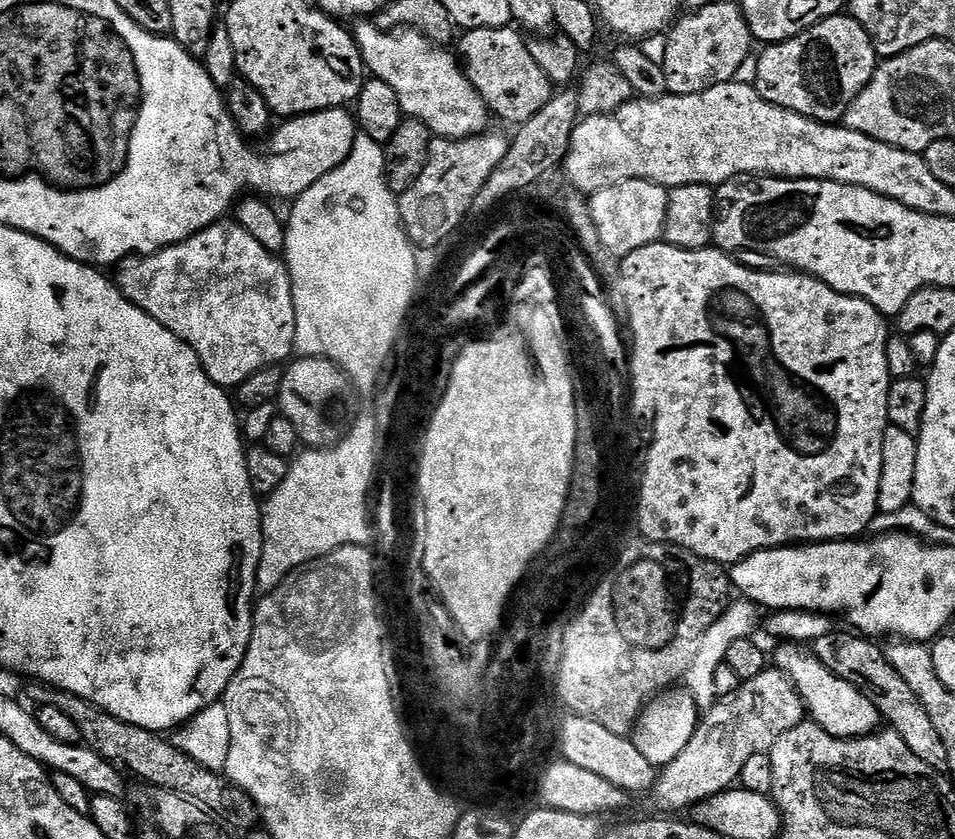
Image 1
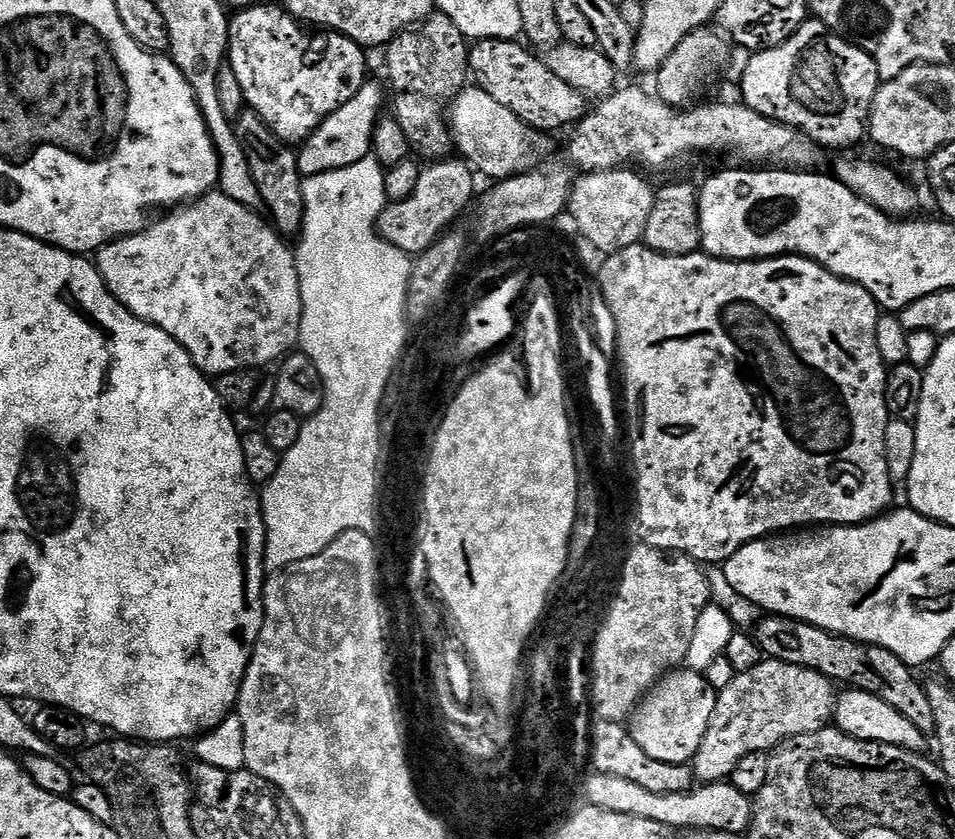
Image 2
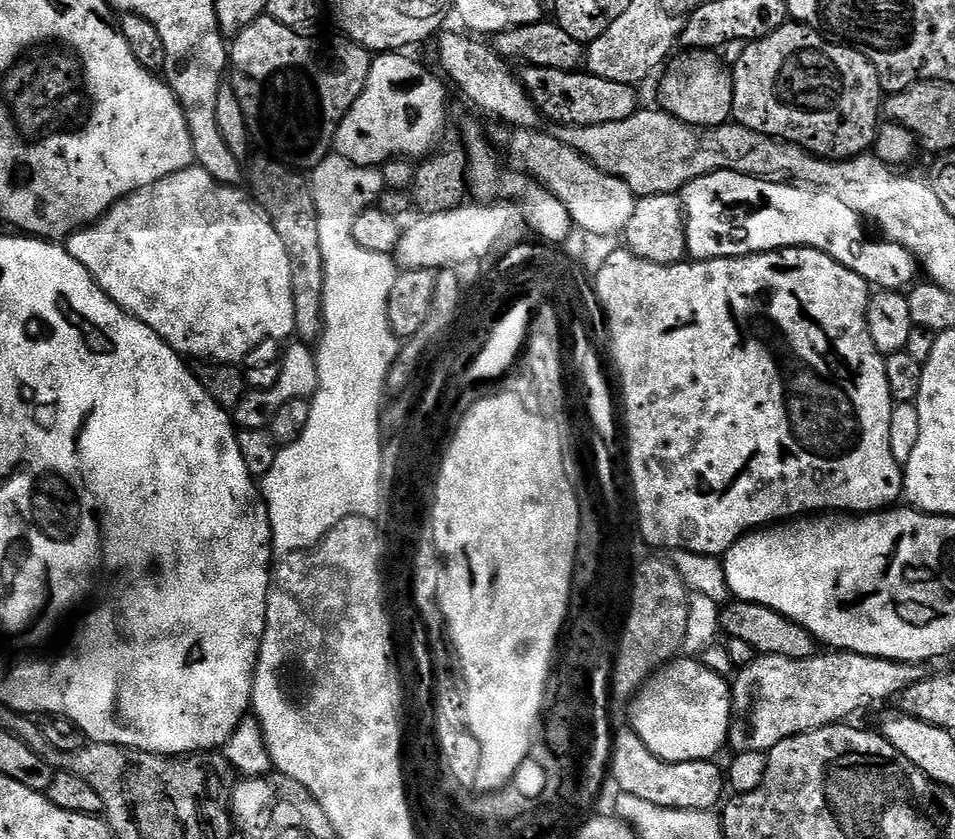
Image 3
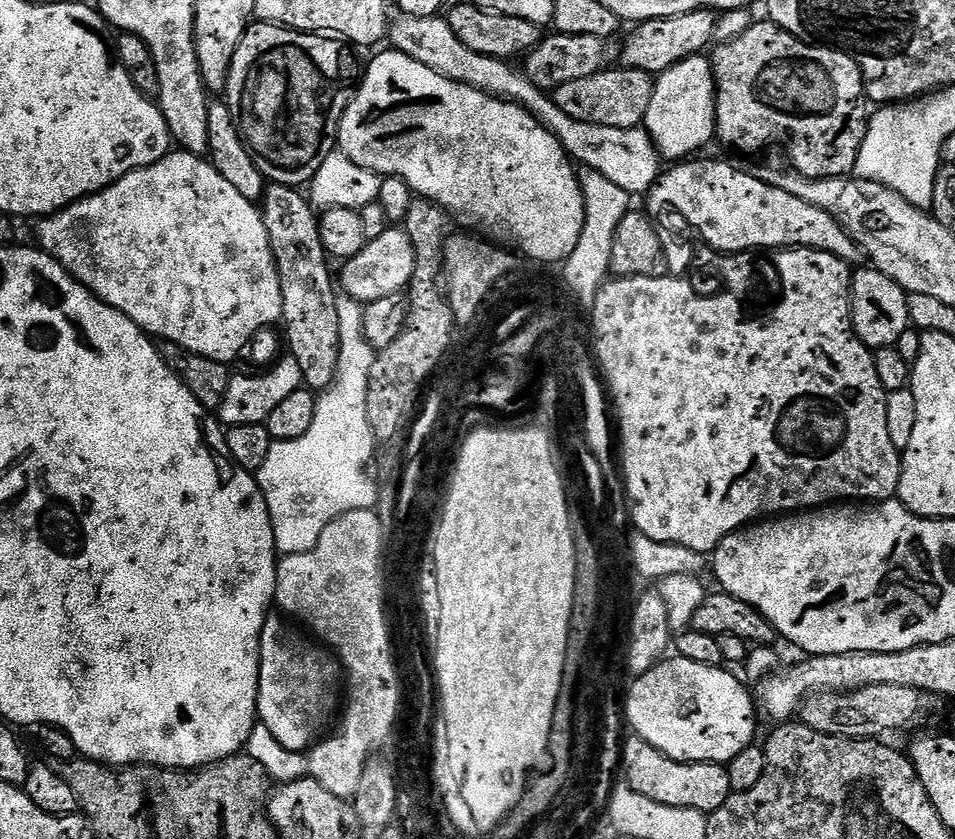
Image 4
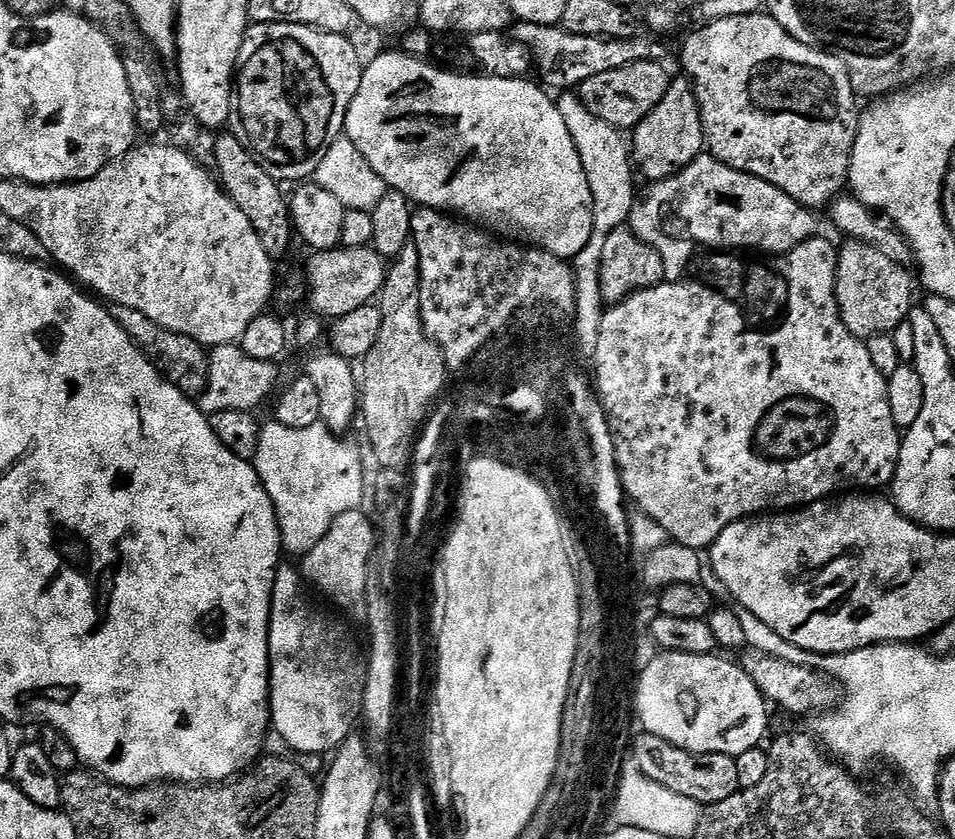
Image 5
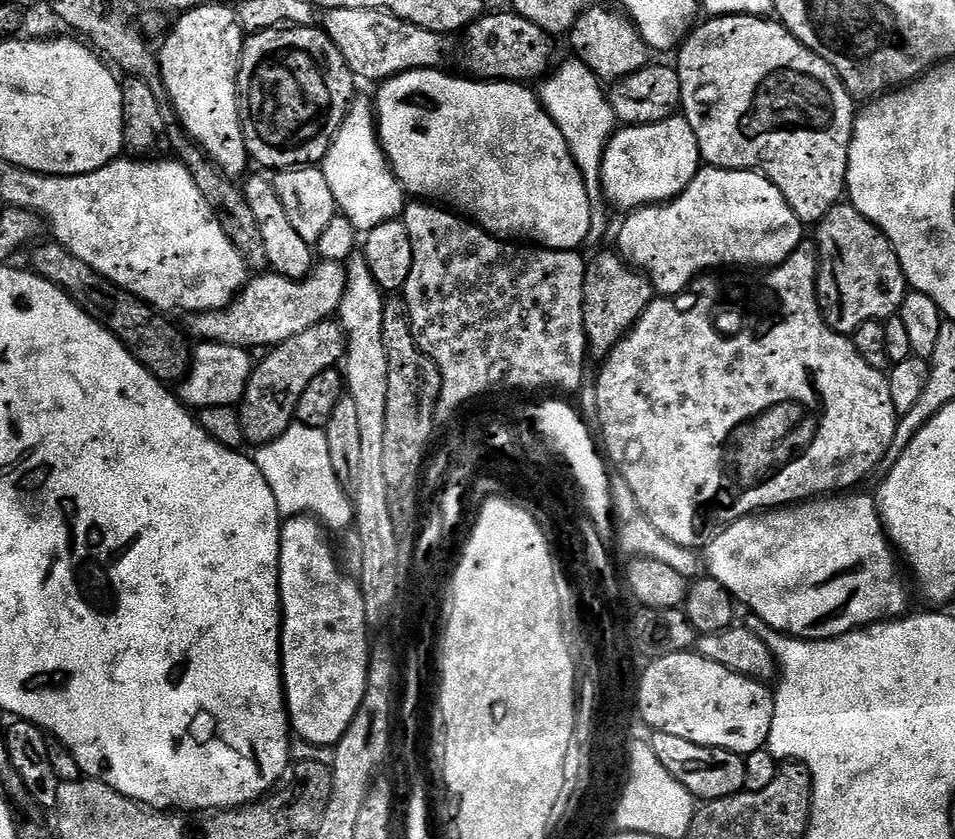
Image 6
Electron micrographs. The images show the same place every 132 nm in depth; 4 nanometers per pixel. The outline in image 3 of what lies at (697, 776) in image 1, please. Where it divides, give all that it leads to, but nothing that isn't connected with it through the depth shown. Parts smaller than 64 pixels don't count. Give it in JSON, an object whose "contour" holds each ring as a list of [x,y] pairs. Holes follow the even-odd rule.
{"contour":[[[828,650],[808,660],[757,655],[731,681],[732,721],[728,744],[733,753],[769,752],[778,742],[810,730],[847,721],[863,708],[899,697],[905,688],[925,679],[920,664],[883,660],[857,652]]]}

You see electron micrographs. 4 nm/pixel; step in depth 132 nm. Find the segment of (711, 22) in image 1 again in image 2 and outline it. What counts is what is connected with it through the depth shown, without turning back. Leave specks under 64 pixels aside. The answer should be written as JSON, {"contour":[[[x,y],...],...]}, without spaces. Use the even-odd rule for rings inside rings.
{"contour":[[[705,26],[686,34],[686,38],[678,42],[674,54],[670,54],[670,58],[666,58],[666,62],[662,62],[660,69],[654,73],[655,95],[659,96],[662,102],[666,102],[671,108],[677,110],[699,101],[701,99],[699,96],[723,74],[724,67],[727,66],[728,59],[732,56],[732,51],[734,48],[729,37],[715,27]]]}

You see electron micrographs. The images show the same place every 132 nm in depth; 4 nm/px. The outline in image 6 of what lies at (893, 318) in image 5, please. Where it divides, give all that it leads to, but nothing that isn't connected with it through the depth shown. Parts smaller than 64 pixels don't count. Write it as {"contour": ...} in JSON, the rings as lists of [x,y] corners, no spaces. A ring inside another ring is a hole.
{"contour":[[[848,202],[835,204],[815,225],[814,232],[816,256],[820,259],[816,297],[825,324],[851,337],[862,322],[895,317],[906,295],[906,281],[898,254],[884,233]]]}

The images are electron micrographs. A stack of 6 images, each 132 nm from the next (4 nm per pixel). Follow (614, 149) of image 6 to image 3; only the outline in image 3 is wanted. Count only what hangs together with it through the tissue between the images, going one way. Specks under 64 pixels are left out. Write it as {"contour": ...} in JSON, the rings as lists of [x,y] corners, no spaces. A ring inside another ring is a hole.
{"contour":[[[688,50],[683,54],[681,60],[673,59],[663,69],[659,107],[683,124],[693,124],[695,128],[716,128],[729,123],[734,102],[732,68],[720,61],[721,53],[716,50]]]}

